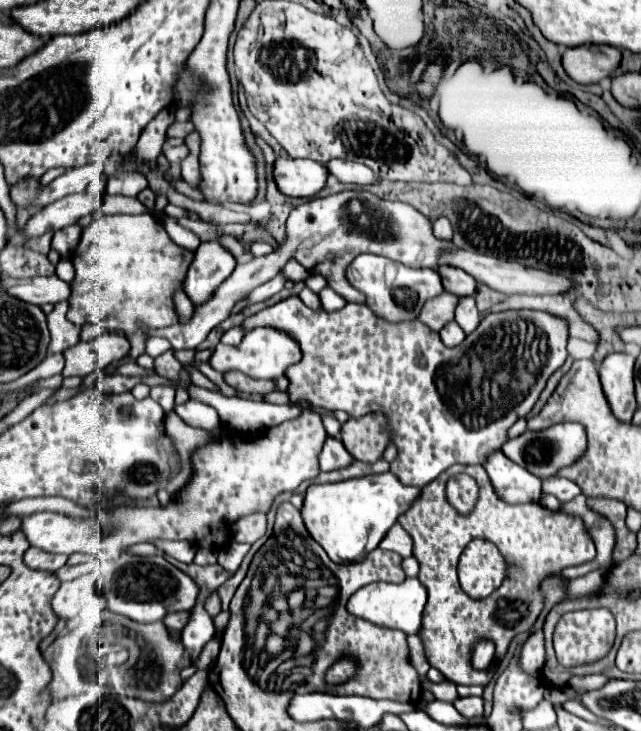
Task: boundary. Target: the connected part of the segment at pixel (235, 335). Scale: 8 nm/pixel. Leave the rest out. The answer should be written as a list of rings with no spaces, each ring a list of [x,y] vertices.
[[[234,326],[234,328],[230,328],[228,332],[224,332],[224,336],[222,336],[220,342],[234,346],[234,344],[240,344],[240,340],[244,338],[244,334],[246,334],[246,332],[244,332],[240,326]]]

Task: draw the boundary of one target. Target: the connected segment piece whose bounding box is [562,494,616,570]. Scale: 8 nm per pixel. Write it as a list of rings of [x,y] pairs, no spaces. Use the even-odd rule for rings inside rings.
[[[580,494],[580,498],[574,498],[572,502],[562,506],[564,512],[580,514],[584,518],[584,524],[588,526],[588,532],[592,532],[592,540],[596,544],[596,558],[590,562],[590,570],[600,570],[600,568],[610,568],[612,566],[612,550],[616,544],[616,530],[608,518],[602,514],[594,512],[586,504],[586,496]]]

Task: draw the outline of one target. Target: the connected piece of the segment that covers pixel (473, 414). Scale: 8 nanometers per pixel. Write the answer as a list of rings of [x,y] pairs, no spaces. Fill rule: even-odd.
[[[290,296],[254,316],[248,316],[240,326],[246,332],[260,326],[274,328],[298,342],[302,362],[292,364],[286,370],[288,396],[292,404],[306,402],[312,408],[344,410],[350,418],[362,418],[368,412],[384,412],[392,430],[392,442],[398,446],[398,456],[390,464],[390,470],[406,486],[420,488],[454,464],[486,464],[488,456],[500,450],[508,440],[508,428],[514,424],[514,412],[516,418],[528,416],[548,378],[564,364],[568,356],[566,322],[534,310],[488,314],[482,318],[478,330],[468,334],[466,340],[454,348],[446,348],[438,332],[430,330],[418,320],[388,326],[388,322],[380,322],[380,318],[376,318],[364,304],[348,302],[342,310],[324,312],[308,308],[298,296]],[[508,340],[512,344],[510,350],[516,350],[516,356],[510,350],[504,350]],[[486,372],[498,372],[498,380],[490,384],[490,390],[486,390]]]

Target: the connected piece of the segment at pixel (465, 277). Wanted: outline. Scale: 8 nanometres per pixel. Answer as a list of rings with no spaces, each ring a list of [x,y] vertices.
[[[444,266],[438,270],[440,270],[446,292],[456,294],[456,296],[476,296],[478,282],[470,274],[466,274],[464,270],[456,270],[454,266],[450,266],[450,268]]]

